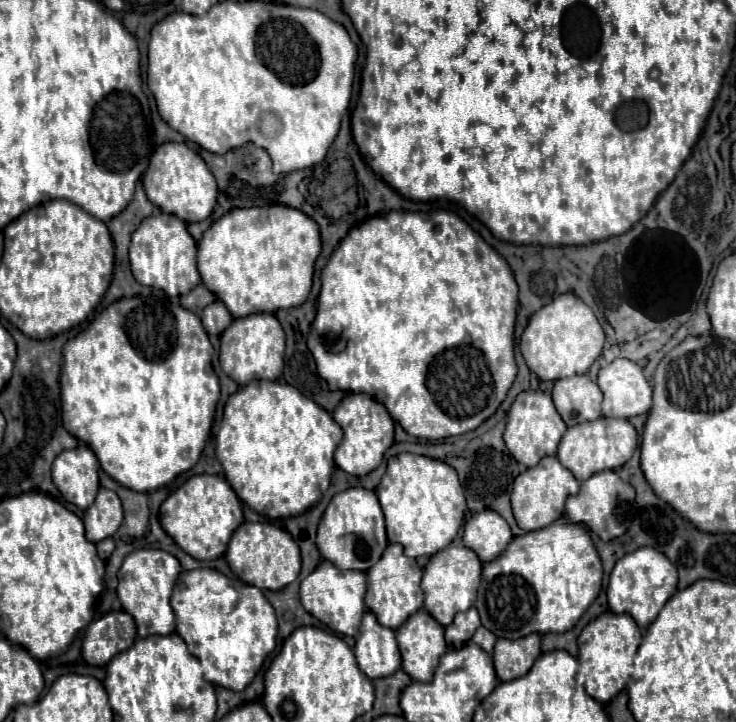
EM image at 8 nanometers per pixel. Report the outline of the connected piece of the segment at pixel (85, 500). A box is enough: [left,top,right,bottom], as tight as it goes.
[51,445,99,509]

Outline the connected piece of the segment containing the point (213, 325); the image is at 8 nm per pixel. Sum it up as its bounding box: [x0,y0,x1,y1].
[201,301,233,335]

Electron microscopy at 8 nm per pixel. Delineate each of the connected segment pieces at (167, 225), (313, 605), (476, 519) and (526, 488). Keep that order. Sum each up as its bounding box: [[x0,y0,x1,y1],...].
[[129,213,201,297],[301,561,367,637],[463,511,513,563],[511,457,579,533]]

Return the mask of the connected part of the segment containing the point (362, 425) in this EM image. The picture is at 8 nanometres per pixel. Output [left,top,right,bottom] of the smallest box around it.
[333,393,395,477]

